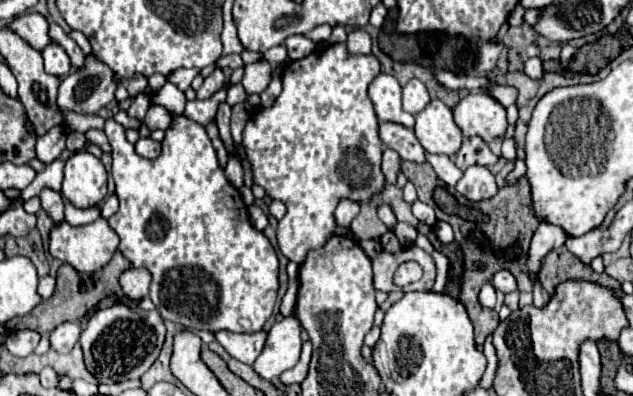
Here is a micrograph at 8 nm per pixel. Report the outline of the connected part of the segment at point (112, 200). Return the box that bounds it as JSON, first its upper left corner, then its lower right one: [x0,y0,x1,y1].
[101,193,119,219]

